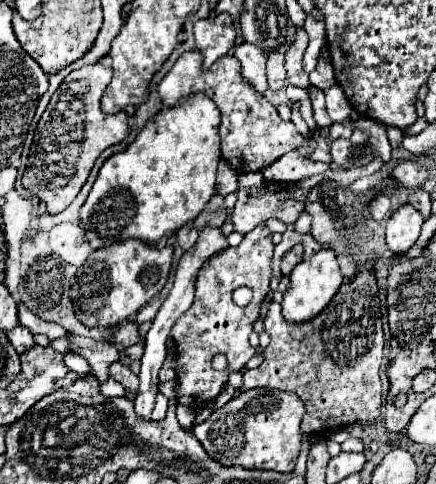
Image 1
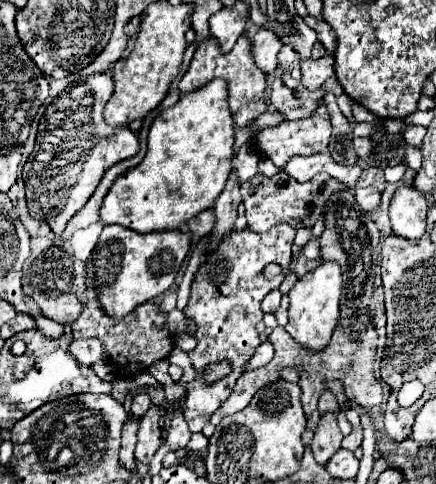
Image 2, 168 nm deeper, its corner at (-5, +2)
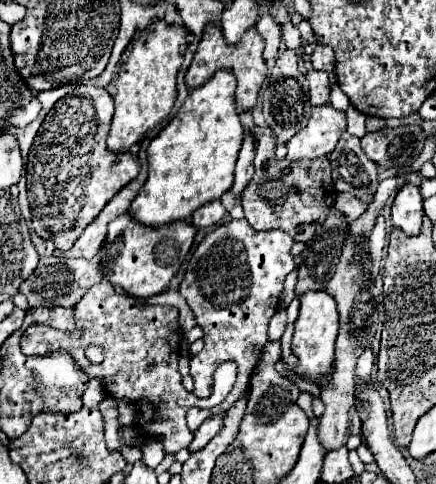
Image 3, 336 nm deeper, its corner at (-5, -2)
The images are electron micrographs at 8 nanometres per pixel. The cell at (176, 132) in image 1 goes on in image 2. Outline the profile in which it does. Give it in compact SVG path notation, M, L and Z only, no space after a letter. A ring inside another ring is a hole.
M220 79L210 81L208 85L180 97L180 101L164 109L150 125L148 133L148 151L140 165L124 171L108 189L102 207L100 221L102 225L122 225L136 233L150 231L176 231L182 223L188 223L198 213L210 209L216 197L222 193L226 179L232 169L232 145L234 145L234 119L228 109L228 91L226 83Z

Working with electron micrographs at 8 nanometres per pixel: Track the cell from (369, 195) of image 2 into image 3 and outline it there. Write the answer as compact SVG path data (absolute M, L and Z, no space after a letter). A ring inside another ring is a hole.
M350 193L338 195L334 207L336 207L340 213L344 213L346 217L350 217L350 219L358 219L358 217L366 211L366 205L364 205L360 199L352 197Z

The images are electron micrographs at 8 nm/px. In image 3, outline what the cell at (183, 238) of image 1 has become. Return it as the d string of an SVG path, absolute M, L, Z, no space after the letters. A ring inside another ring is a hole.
M216 199L216 201L196 209L196 213L192 215L192 225L194 227L212 227L212 225L218 225L224 219L224 213L226 213L224 205L220 203L220 199Z

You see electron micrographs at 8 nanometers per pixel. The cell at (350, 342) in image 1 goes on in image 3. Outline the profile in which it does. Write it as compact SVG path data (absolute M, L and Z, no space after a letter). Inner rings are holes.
M212 415L210 419L206 419L200 429L194 433L194 441L190 443L190 453L194 451L200 451L204 449L204 445L208 445L208 441L220 431L220 425L222 425L222 415Z

